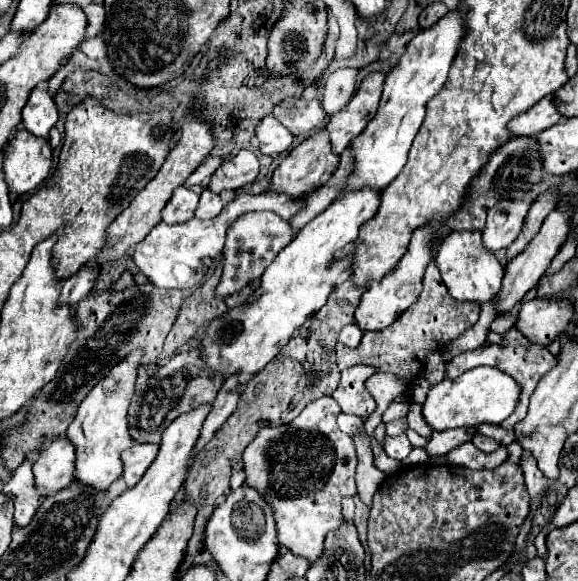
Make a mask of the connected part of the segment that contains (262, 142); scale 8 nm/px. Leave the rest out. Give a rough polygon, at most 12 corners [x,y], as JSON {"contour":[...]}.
{"contour":[[273,115],[257,125],[263,155],[289,151],[295,137]]}

